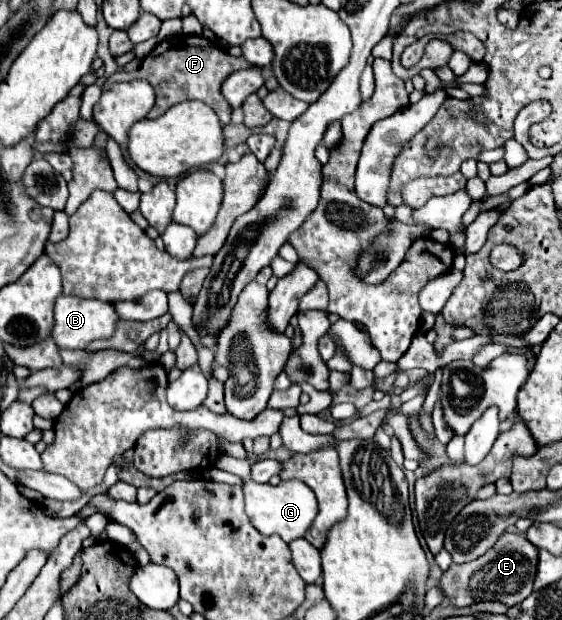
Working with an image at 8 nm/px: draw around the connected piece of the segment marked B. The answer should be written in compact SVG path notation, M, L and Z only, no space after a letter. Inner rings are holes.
M59 295L59 299L55 301L53 317L55 317L55 325L51 337L61 349L85 349L93 339L111 337L111 333L115 331L115 323L119 319L111 303L79 299L75 295Z

